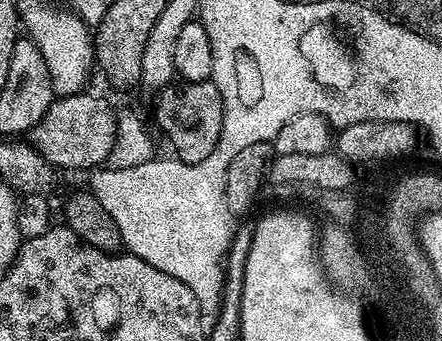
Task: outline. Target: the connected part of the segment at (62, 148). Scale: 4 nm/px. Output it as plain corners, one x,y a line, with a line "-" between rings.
70,91
67,97
59,96
48,107
44,119
31,129
28,134
28,144
55,170
62,169
90,169
97,170
111,160
114,152
114,141
118,137
118,118
115,110
110,110
110,105
102,97
93,97
86,91

